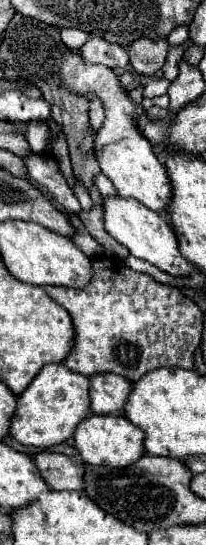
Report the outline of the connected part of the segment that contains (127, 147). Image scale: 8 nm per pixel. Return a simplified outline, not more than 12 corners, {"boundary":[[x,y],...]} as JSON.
{"boundary":[[63,59],[63,85],[99,97],[95,157],[121,197],[167,211],[165,165],[113,69]]}

